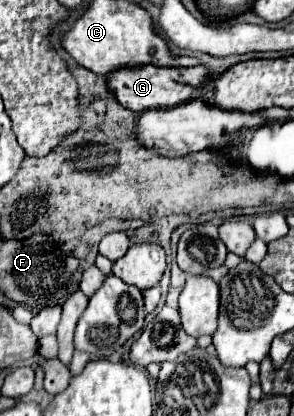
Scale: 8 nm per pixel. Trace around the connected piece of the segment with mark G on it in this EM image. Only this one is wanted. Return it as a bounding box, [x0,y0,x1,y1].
[106,66,210,112]

